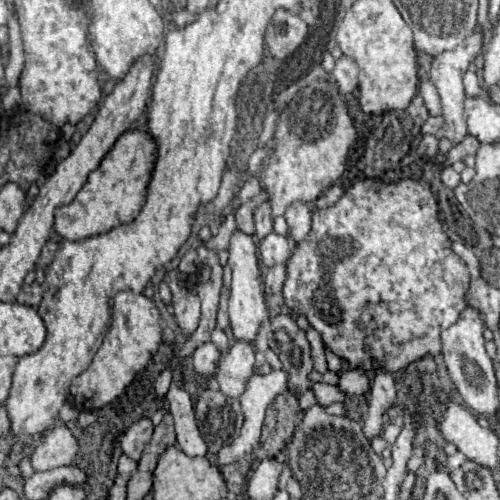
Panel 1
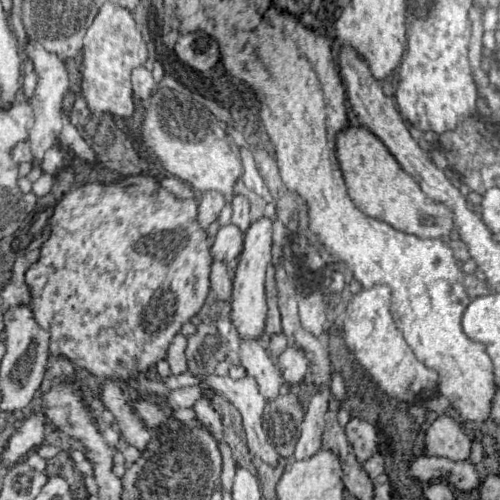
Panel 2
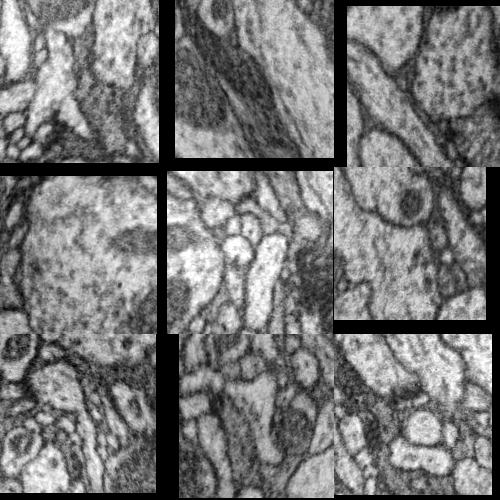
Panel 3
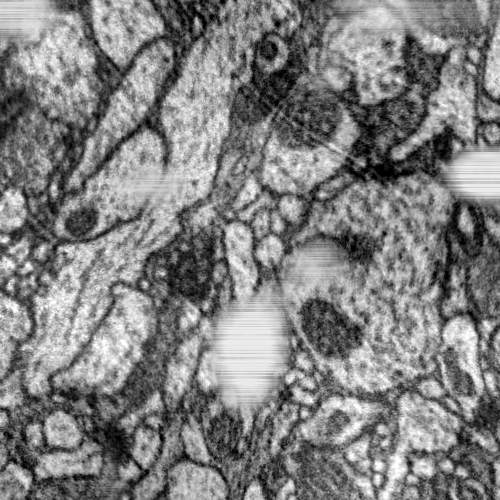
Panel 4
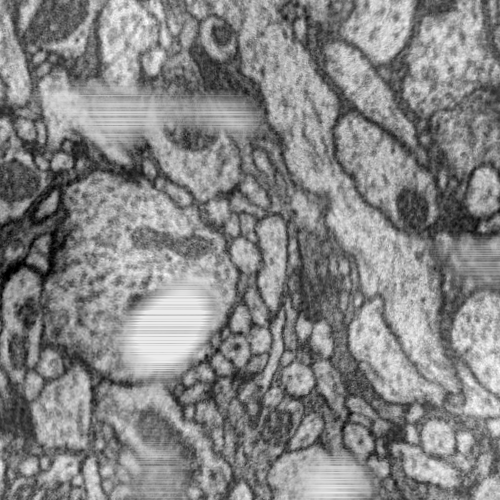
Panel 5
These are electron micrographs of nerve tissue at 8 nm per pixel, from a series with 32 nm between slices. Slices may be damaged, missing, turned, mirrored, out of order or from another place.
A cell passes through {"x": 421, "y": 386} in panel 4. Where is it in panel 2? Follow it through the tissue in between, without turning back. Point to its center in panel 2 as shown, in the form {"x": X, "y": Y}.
{"x": 62, "y": 368}

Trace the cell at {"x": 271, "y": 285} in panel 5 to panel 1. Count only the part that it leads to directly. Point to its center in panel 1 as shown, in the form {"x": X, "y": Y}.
{"x": 248, "y": 306}

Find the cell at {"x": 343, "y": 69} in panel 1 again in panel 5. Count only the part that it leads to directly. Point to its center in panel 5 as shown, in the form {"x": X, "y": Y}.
{"x": 151, "y": 63}

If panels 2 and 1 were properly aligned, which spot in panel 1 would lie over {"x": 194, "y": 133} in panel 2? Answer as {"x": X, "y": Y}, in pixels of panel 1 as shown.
{"x": 306, "y": 132}

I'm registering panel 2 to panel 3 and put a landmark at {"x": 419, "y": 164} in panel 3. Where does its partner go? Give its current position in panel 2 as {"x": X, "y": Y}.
{"x": 404, "y": 168}

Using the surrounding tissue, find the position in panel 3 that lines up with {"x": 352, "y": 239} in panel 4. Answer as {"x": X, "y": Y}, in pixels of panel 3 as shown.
{"x": 134, "y": 233}

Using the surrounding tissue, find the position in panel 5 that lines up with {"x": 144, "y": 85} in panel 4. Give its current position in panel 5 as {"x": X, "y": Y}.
{"x": 357, "y": 84}

